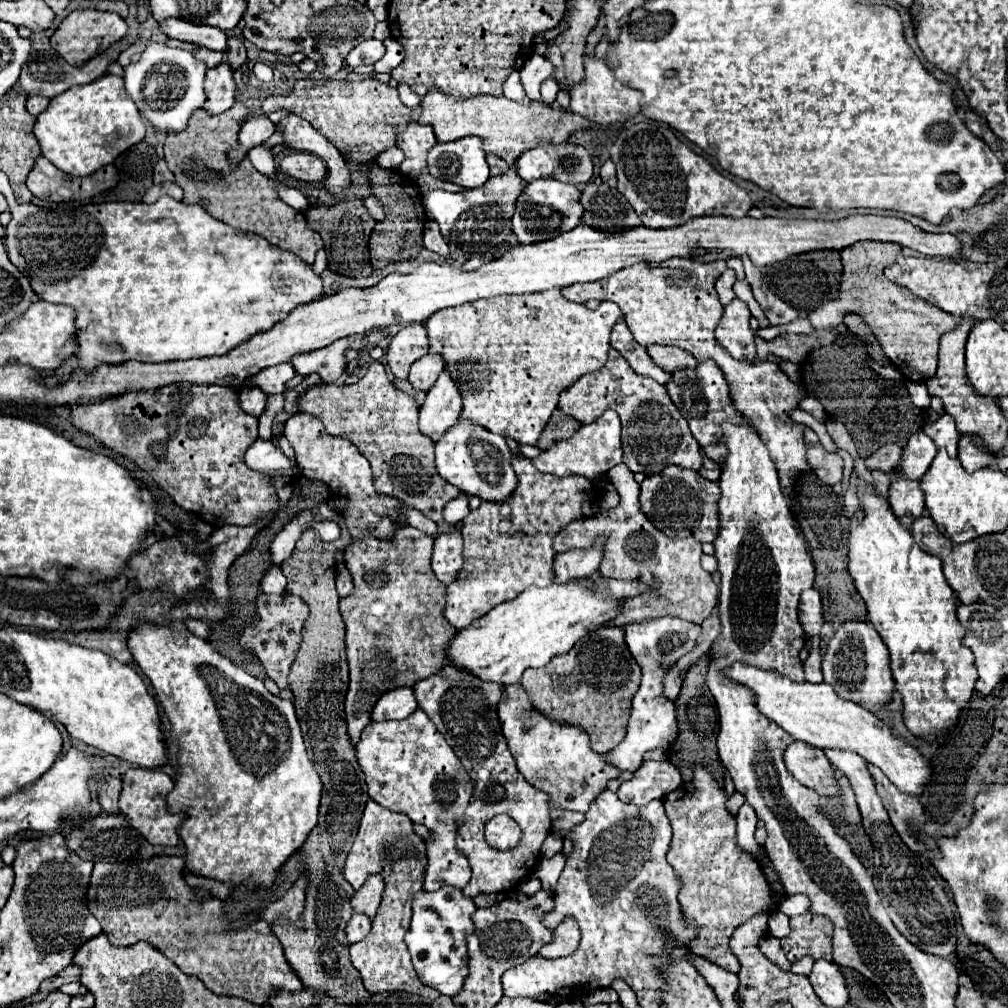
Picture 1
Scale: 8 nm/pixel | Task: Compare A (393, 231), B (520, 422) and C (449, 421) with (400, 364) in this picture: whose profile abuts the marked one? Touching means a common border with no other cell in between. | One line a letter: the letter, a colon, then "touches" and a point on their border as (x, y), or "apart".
A: apart
B: touches (427, 336)
C: apart

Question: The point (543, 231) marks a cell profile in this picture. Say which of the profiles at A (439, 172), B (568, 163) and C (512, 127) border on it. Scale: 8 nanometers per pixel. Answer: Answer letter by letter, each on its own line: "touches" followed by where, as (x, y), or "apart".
A: apart
B: touches (554, 178)
C: apart

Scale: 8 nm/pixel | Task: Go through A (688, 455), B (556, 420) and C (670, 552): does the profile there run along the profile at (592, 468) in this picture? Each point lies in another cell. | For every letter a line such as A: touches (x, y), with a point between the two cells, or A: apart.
A: touches (620, 428)
B: touches (562, 439)
C: touches (613, 467)

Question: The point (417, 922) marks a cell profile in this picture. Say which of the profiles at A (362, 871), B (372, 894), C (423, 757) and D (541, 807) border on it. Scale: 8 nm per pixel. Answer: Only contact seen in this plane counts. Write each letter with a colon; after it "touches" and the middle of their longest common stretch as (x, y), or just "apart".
A: touches (409, 951)
B: apart
C: touches (443, 885)
D: touches (466, 894)

